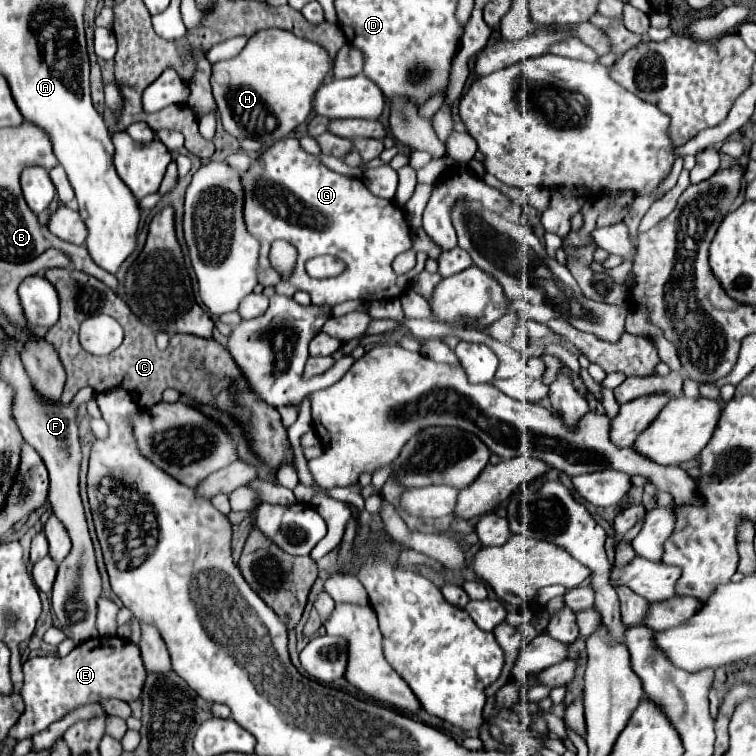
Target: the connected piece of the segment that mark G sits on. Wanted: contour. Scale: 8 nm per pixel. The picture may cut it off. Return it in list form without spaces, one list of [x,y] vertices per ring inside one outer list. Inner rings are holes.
[[[285,138],[279,140],[277,144],[269,146],[259,158],[253,160],[251,168],[241,174],[241,186],[245,188],[245,224],[249,232],[259,240],[261,252],[259,252],[259,284],[263,286],[273,286],[277,294],[283,296],[293,296],[295,292],[303,290],[311,296],[313,304],[341,304],[347,300],[389,300],[389,298],[399,298],[407,288],[413,276],[417,276],[427,260],[425,252],[417,252],[417,264],[413,270],[407,274],[395,274],[393,272],[393,260],[401,252],[411,250],[411,230],[409,224],[401,212],[399,206],[395,206],[391,200],[377,198],[373,196],[367,186],[361,180],[351,180],[347,176],[341,176],[327,166],[321,164],[317,156],[307,154],[297,138]],[[273,240],[287,240],[299,250],[297,258],[297,268],[291,276],[291,280],[281,280],[279,274],[269,264],[269,248]],[[319,254],[333,254],[337,258],[343,258],[347,262],[347,272],[345,276],[337,278],[327,278],[327,280],[315,280],[305,272],[305,262],[313,256]]]

